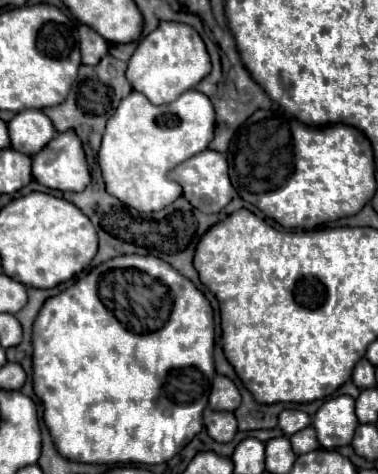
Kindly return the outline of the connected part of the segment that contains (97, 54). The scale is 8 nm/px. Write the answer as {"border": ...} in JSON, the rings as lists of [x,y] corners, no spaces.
{"border":[[[85,24],[79,26],[79,46],[81,46],[83,64],[97,64],[109,52],[107,40]]]}

